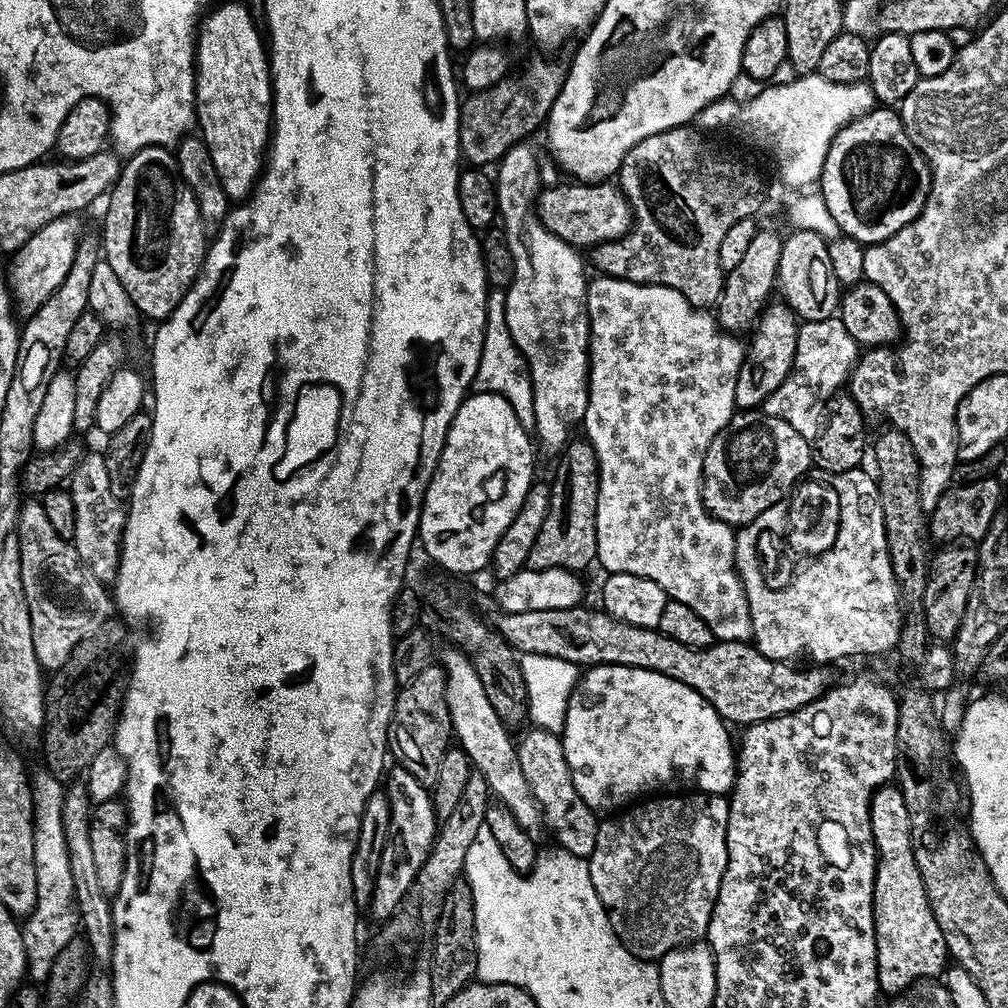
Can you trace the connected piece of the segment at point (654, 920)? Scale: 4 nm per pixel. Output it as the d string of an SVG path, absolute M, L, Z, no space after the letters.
M695 790L683 794L656 794L645 800L648 800L645 804L633 803L619 814L599 821L598 838L587 862L590 882L617 938L638 959L656 962L670 950L699 941L707 933L728 861L728 800L712 792Z

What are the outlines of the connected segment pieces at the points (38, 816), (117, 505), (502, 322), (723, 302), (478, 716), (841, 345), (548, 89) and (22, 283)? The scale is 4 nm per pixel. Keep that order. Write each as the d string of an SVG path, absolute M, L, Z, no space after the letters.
M40 766L37 767L36 778L34 774L34 783L32 787L32 818L35 820L34 826L34 870L38 874L38 902L34 906L32 913L26 917L22 924L22 931L24 933L24 949L26 950L26 958L28 959L28 966L26 969L29 977L33 976L37 982L47 980L50 974L50 966L54 966L54 958L58 958L58 954L62 950L62 946L66 946L66 942L70 942L72 936L77 935L78 932L78 913L76 911L76 899L74 898L74 882L70 878L70 854L66 850L66 830L62 830L62 802L64 801L65 785L61 781L54 778L54 774L50 774L48 769Z
M85 451L78 466L74 466L66 487L74 498L74 534L71 541L76 545L82 562L90 566L90 574L94 574L94 578L106 586L111 585L116 578L116 567L120 565L120 543L124 537L126 508L121 501L112 499L104 452Z
M492 290L488 294L488 317L484 327L482 358L478 362L476 376L472 379L472 388L476 392L493 392L506 398L514 414L518 414L518 422L522 422L522 426L526 429L535 429L534 390L528 373L528 363L518 350L514 338L510 338L510 330L506 326L506 314L504 313L504 292L500 290Z
M761 227L754 234L738 266L734 266L734 270L727 272L724 277L724 291L718 301L718 323L721 328L740 334L743 328L753 327L754 321L769 303L772 290L774 292L777 287L778 258L782 254L783 245L781 233L776 233L772 228Z
M448 646L445 652L443 649L442 667L446 674L446 706L450 710L452 731L459 747L472 760L473 769L486 778L489 793L511 810L523 828L531 834L535 833L535 828L542 824L540 806L526 782L526 774L522 774L517 741L510 729L498 718L494 706L490 706L490 698L486 698L478 670L470 662L468 655L455 646Z
M839 318L801 323L797 334L797 352L789 376L764 400L763 411L790 422L790 426L794 426L794 430L798 430L798 434L805 436L809 442L815 440L822 427L826 405L843 389L840 388L843 384L845 387L857 360L857 342L847 333Z
M536 56L516 81L505 78L486 90L465 95L460 105L461 157L472 166L495 165L513 145L525 141L530 132L547 121L548 111L562 90L565 75L563 63L555 64L544 56Z
M79 215L63 216L51 220L42 230L33 234L23 246L16 250L11 257L12 264L6 272L7 284L11 289L11 296L17 313L24 318L32 316L46 299L65 281L74 262L74 254L82 239L80 233Z

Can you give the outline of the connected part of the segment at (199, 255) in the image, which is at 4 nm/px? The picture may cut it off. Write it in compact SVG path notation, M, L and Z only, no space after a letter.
M143 148L127 157L107 200L108 209L104 212L103 255L108 265L114 269L114 274L118 274L126 294L130 294L130 302L134 302L137 313L141 317L149 316L150 319L156 320L155 322L163 322L192 289L192 283L196 281L196 275L204 264L206 225L200 217L198 202L188 183L181 178L180 170L176 167L176 157L168 148Z

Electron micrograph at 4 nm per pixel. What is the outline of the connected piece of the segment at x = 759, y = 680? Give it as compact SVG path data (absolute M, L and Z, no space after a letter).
M584 607L526 610L526 614L496 610L490 616L490 623L520 654L546 654L577 666L617 664L666 674L666 678L674 678L702 694L702 698L706 698L717 714L732 726L757 724L796 712L824 695L833 683L831 674L824 669L827 667L812 666L816 668L799 672L791 663L766 658L743 640L721 640L708 648L691 648L682 646L682 642L674 642L674 638L666 638L659 628L630 626L630 622L622 622L603 610L591 612Z

